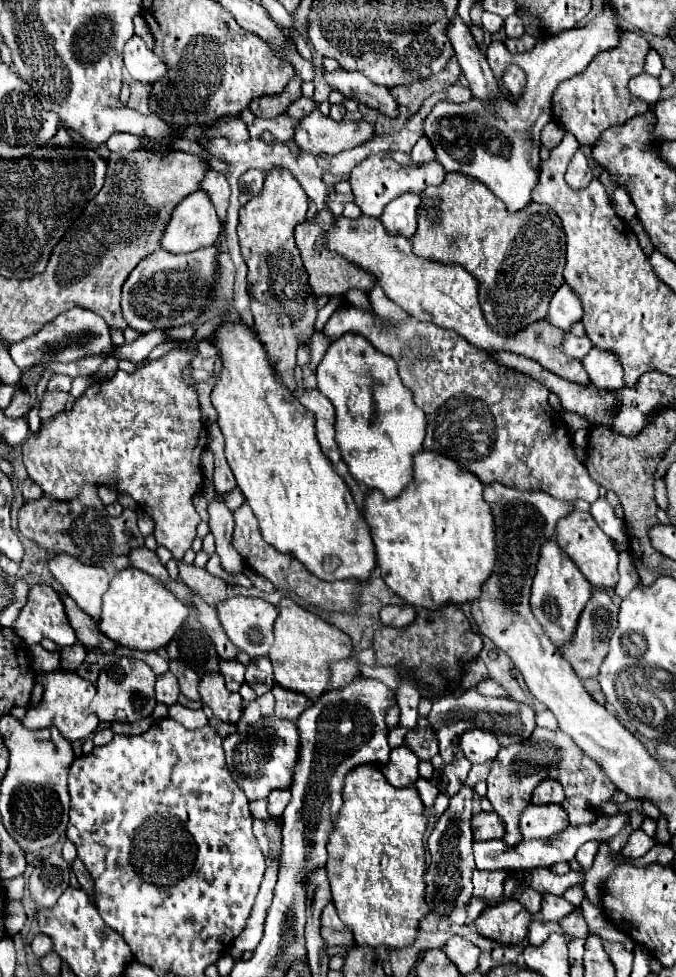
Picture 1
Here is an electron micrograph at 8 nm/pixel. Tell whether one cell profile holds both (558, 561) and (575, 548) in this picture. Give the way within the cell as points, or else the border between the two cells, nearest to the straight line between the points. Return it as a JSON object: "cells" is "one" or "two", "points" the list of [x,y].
{"cells":"two","points":[[555,537],[557,545],[560,545],[560,548],[574,561],[574,564],[578,566],[580,572],[586,577],[586,580],[593,586],[594,590]]}

